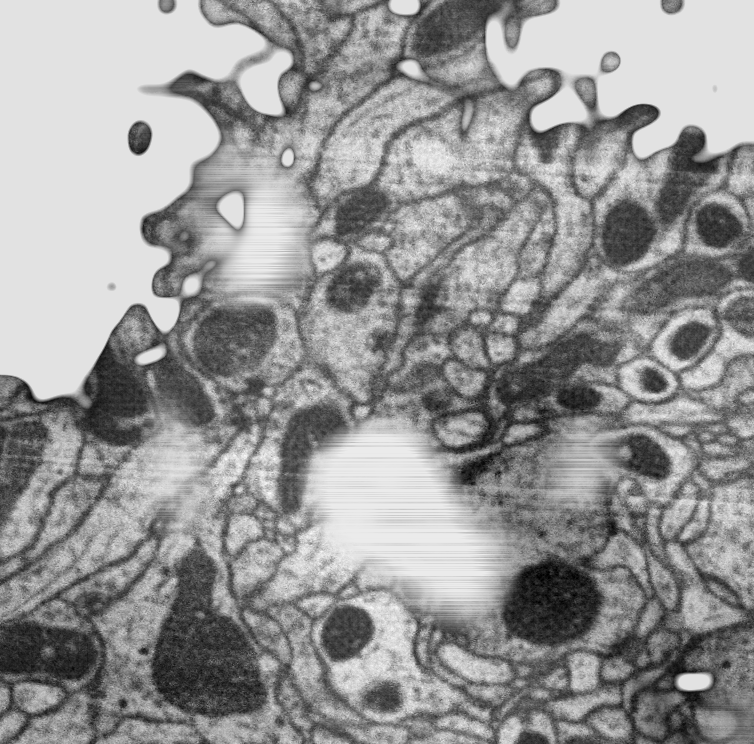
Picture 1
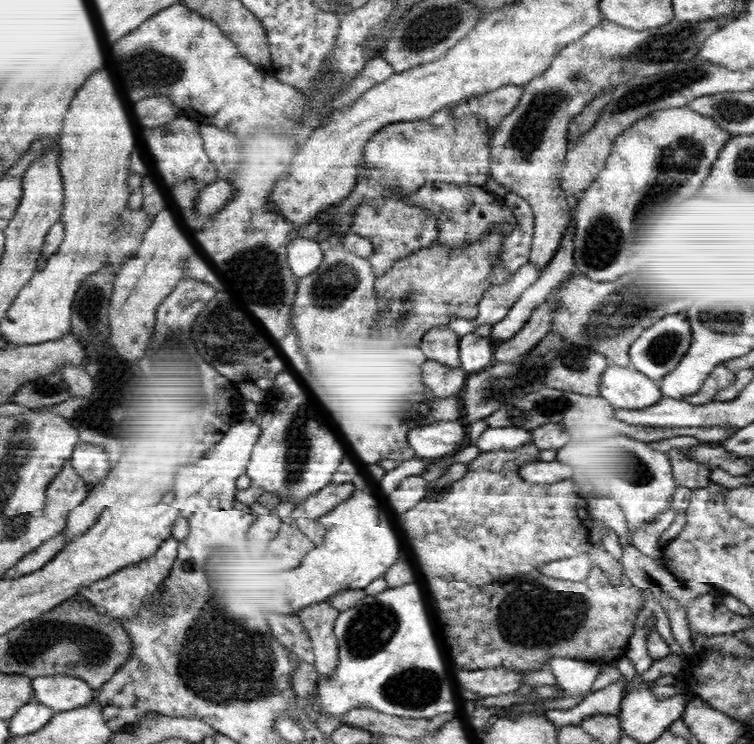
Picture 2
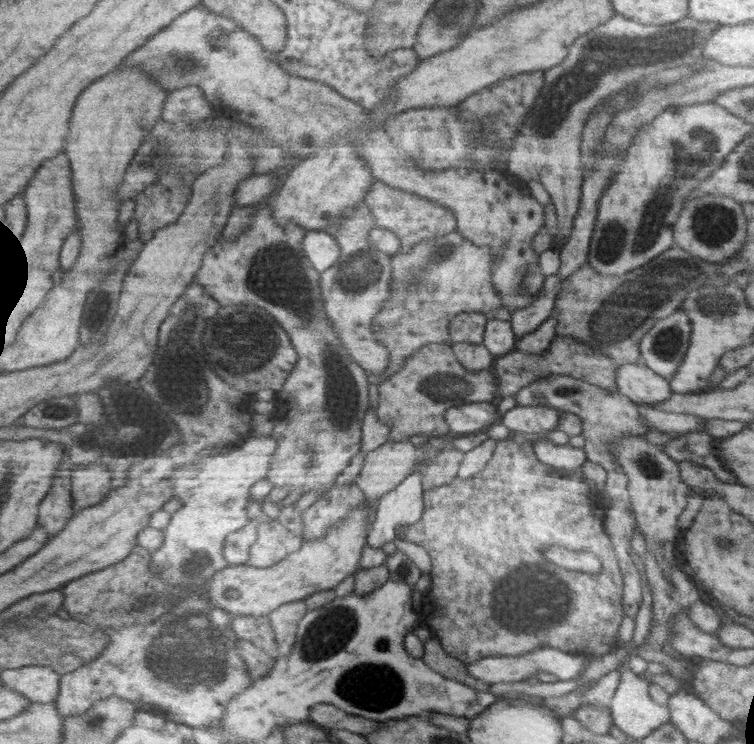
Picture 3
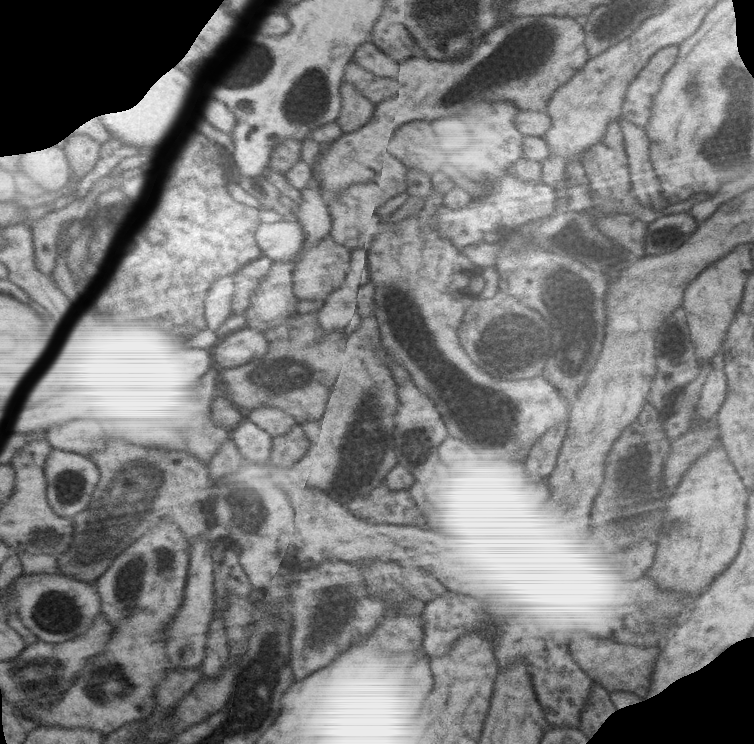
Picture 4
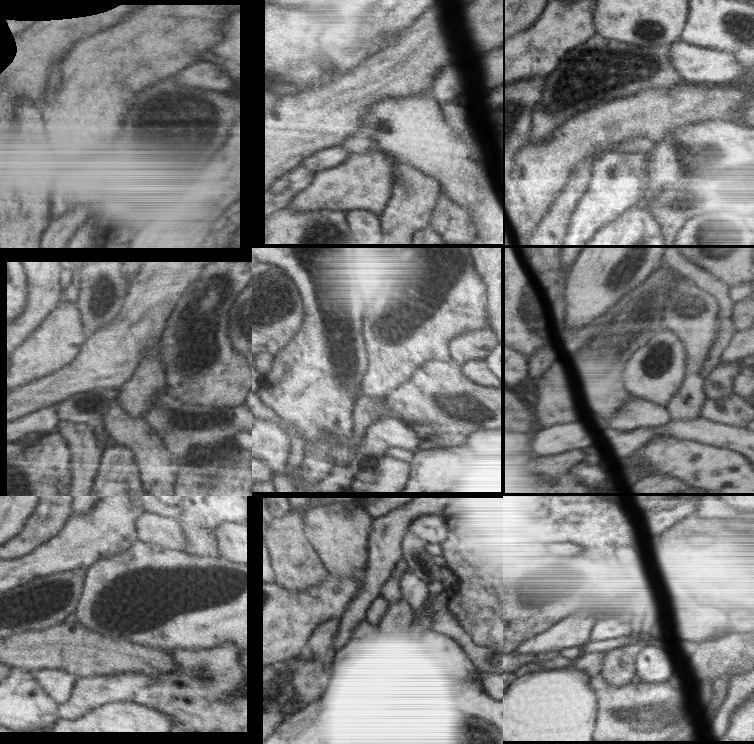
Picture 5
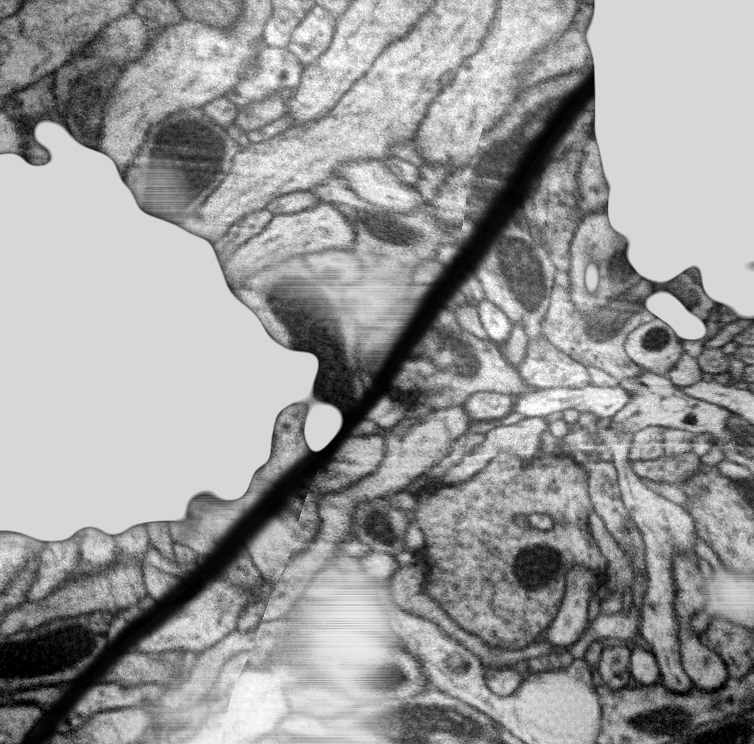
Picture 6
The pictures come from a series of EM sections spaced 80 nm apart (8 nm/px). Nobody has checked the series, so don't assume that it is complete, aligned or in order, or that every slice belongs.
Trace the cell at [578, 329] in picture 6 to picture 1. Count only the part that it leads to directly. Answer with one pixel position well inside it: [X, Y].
[642, 308]

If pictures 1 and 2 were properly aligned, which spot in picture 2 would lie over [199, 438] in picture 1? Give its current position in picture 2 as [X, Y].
[198, 431]

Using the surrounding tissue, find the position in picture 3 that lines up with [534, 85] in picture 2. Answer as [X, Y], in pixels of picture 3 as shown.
[552, 73]

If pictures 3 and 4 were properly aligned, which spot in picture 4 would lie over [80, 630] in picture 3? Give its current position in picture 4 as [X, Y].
[560, 11]

